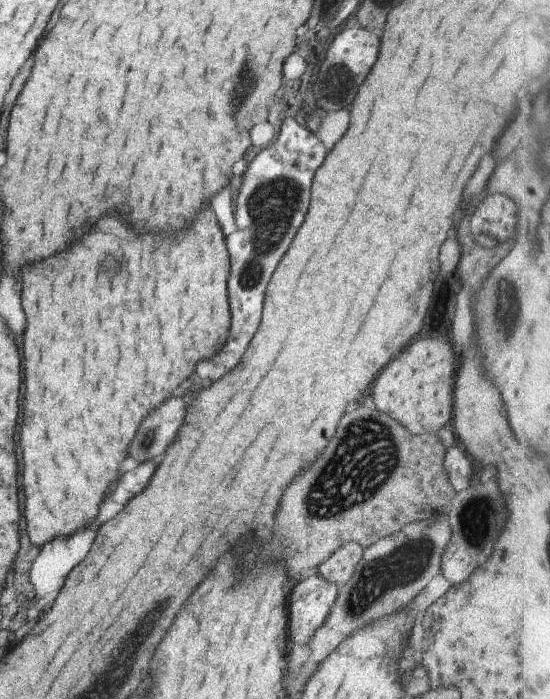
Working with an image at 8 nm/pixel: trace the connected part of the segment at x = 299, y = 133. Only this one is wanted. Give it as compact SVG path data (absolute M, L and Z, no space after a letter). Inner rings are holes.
M282 116L281 121L277 140L250 162L235 198L235 232L224 240L230 264L226 280L230 327L223 350L203 364L197 364L195 371L199 383L207 383L207 378L211 382L219 380L243 356L261 318L261 302L269 276L303 222L309 206L311 178L325 156L319 139L305 126L289 116L287 120Z

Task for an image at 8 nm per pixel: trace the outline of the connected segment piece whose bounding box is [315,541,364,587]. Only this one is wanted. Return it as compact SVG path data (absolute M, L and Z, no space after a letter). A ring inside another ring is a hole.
M355 541L339 544L335 552L315 569L315 573L321 575L328 583L335 583L340 587L351 576L363 551L362 545L355 544Z

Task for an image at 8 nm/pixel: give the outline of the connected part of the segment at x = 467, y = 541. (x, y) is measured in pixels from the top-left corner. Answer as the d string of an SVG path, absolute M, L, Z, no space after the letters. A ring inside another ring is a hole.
M488 475L485 484L471 484L454 493L447 507L450 539L440 558L440 573L451 585L459 584L473 572L475 566L485 562L492 553L499 533L508 517L504 496L496 483L495 475Z

